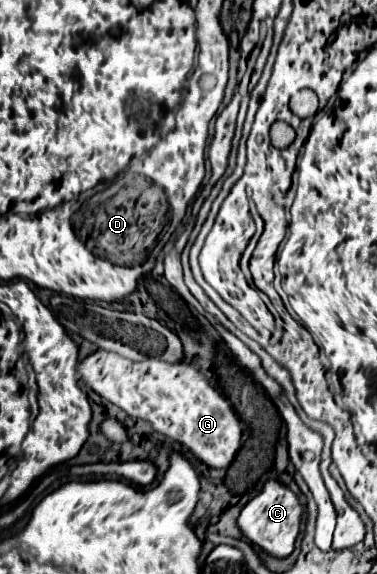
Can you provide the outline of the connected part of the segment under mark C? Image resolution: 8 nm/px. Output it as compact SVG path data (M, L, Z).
M268 480L262 492L242 508L238 516L238 526L250 542L258 544L276 558L286 558L288 554L292 554L294 542L300 534L300 518L302 518L302 506L296 494L290 488L282 486L280 482Z

